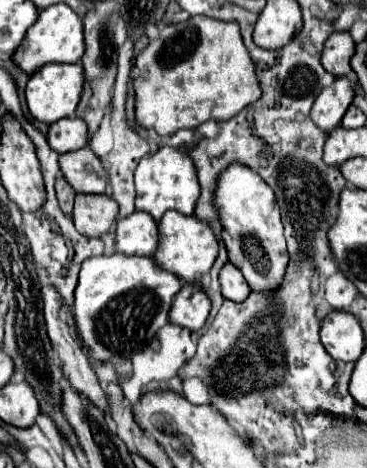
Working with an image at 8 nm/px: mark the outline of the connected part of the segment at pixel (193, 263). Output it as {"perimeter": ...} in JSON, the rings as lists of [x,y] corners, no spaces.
{"perimeter":[[[166,211],[162,223],[158,223],[158,235],[158,249],[152,255],[154,263],[164,271],[174,273],[182,283],[200,283],[202,275],[210,271],[218,255],[218,241],[212,229],[196,217],[182,217],[178,211]]]}

